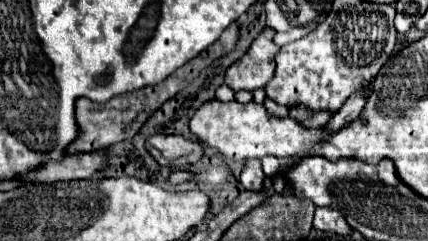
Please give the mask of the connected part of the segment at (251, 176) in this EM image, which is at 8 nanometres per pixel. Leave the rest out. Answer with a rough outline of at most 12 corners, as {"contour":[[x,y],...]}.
{"contour":[[248,160],[240,182],[246,190],[262,192],[260,160]]}

